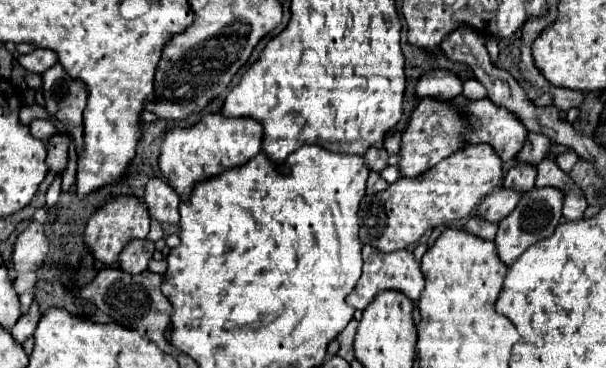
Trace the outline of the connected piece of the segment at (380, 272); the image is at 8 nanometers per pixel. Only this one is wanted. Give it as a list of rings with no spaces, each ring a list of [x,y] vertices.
[[[364,245],[362,257],[364,257],[362,275],[360,275],[354,291],[346,297],[348,305],[352,305],[354,309],[364,311],[372,303],[372,299],[378,295],[378,291],[384,291],[384,289],[400,291],[410,301],[414,301],[414,303],[418,301],[418,297],[422,293],[422,287],[424,287],[424,277],[422,277],[422,271],[420,271],[420,263],[414,259],[412,251],[402,249],[402,251],[394,251],[394,253],[384,253],[384,251],[378,251],[374,247],[370,247],[370,245]]]

